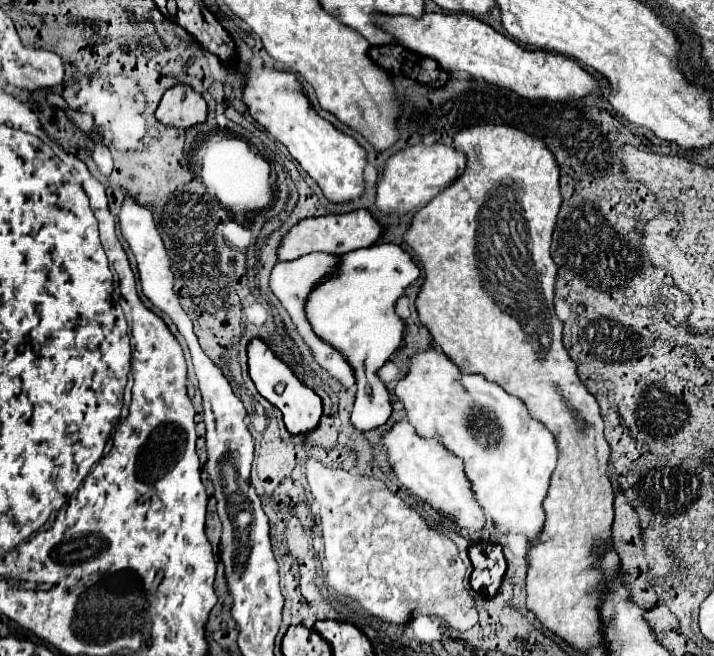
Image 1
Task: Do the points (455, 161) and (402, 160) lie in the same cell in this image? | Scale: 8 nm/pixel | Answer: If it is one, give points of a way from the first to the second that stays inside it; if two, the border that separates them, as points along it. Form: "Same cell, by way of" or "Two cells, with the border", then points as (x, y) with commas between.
Same cell, by way of (423, 166)

